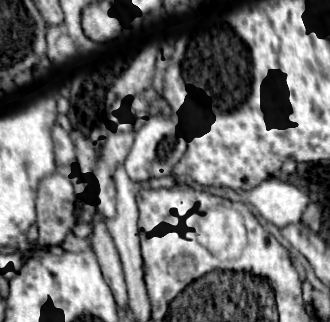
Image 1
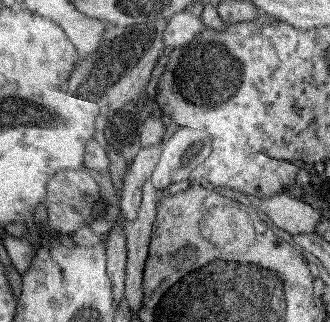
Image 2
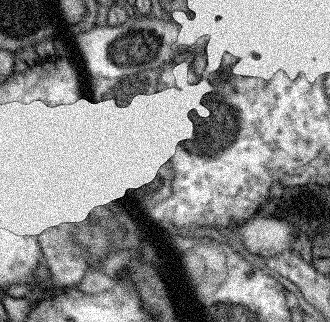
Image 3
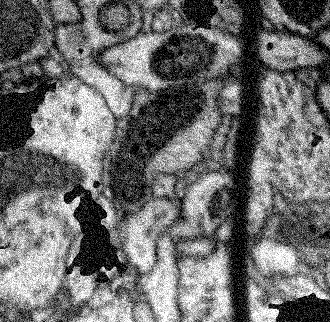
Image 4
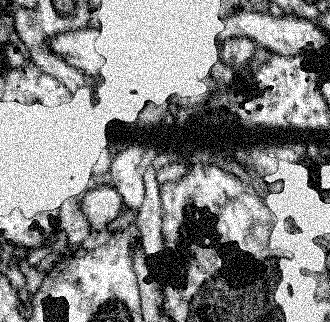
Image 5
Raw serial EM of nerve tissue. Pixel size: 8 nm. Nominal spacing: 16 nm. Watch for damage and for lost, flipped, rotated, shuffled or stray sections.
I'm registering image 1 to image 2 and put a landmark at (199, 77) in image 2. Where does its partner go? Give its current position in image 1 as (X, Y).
(209, 71)

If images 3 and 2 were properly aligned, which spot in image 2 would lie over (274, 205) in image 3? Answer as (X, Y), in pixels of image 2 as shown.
(300, 189)

